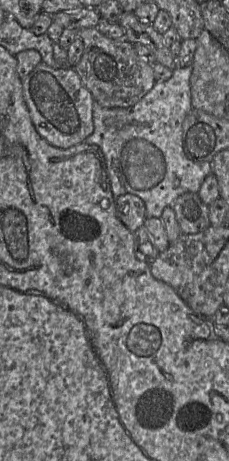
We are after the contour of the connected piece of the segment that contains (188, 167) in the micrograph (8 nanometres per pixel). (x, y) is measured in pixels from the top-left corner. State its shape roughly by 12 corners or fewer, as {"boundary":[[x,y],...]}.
{"boundary":[[191,66],[132,107],[93,106],[114,197],[161,218],[213,173],[190,159]]}

